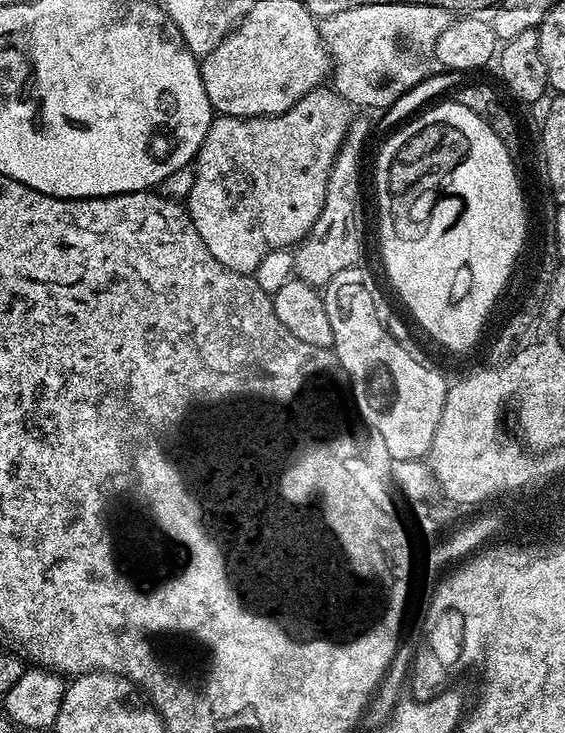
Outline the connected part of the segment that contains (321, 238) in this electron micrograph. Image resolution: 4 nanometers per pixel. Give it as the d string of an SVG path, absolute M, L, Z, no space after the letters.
M353 119L326 182L326 202L322 202L322 214L318 214L318 222L314 222L308 236L295 249L295 275L317 290L328 285L334 274L361 263L360 255L364 252L364 200L360 197L360 155L367 140L367 122Z

